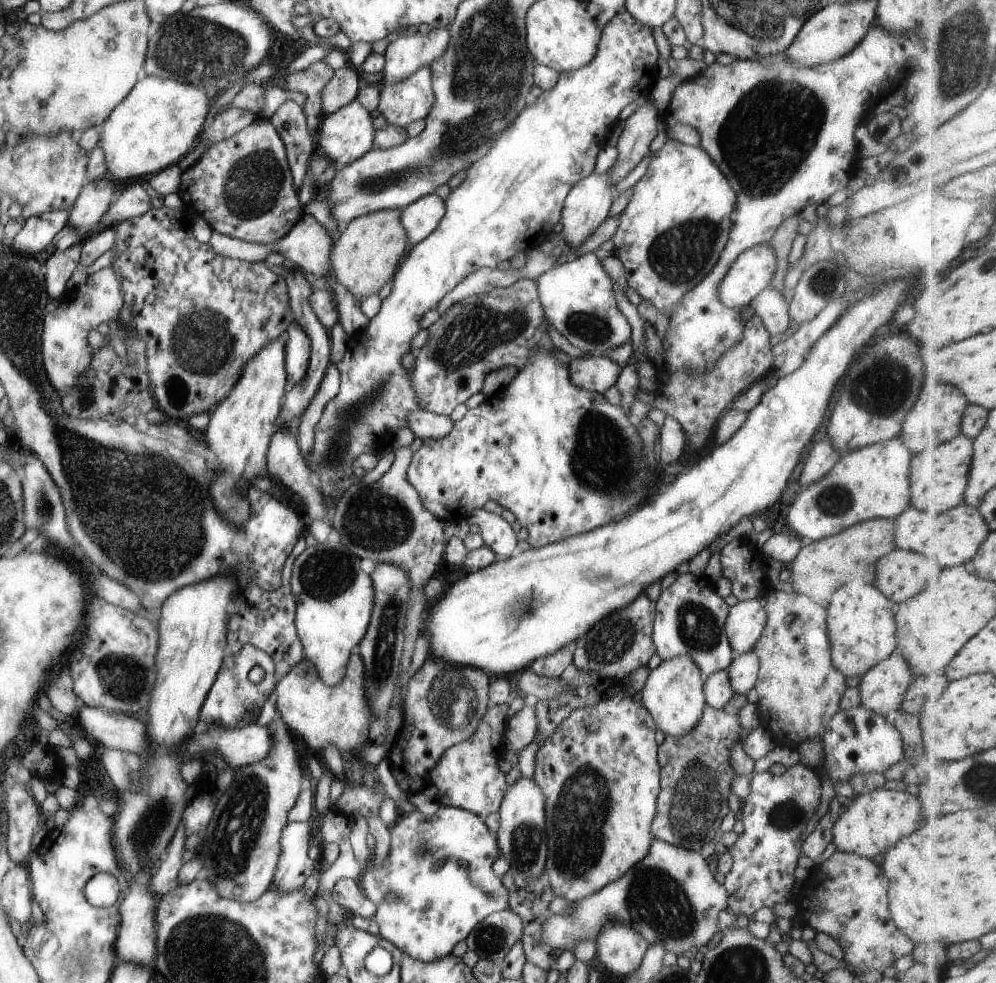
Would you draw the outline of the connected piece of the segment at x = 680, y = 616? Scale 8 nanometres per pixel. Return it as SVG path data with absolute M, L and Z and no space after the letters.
M685 570L680 572L668 588L661 590L656 603L652 635L656 653L662 661L676 655L691 656L700 667L704 681L709 674L724 670L735 657L725 629L730 609L705 574L696 576Z

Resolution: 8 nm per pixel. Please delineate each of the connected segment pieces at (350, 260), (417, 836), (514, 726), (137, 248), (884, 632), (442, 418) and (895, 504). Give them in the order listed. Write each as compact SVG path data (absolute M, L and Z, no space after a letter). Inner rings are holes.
M384 209L352 219L332 248L330 262L336 271L334 279L346 286L354 298L364 300L379 293L411 247L400 220L402 211L403 209Z
M442 805L431 820L420 811L400 815L391 826L390 834L391 850L387 859L382 865L373 864L360 876L358 884L366 898L377 906L372 919L379 926L379 936L395 944L406 955L424 962L448 956L482 919L509 908L508 889L492 871L492 864L501 856L501 850L495 834L490 832L481 816L452 805ZM388 893L397 896L395 903L386 902Z
M534 704L523 708L508 720L504 733L504 749L520 752L535 739L538 732L538 717Z
M163 205L160 208L151 208L142 216L128 219L117 223L112 229L116 231L116 243L113 250L118 252L118 256L112 262L111 269L114 269L122 281L121 289L124 297L124 304L131 306L131 315L134 321L136 334L147 343L145 352L147 357L147 372L150 377L151 389L157 402L157 408L165 412L171 421L187 424L189 417L210 413L215 406L226 398L232 390L235 382L241 377L247 362L267 344L270 344L276 337L284 334L287 324L292 322L292 312L289 306L289 296L286 293L285 278L275 275L274 272L266 268L266 261L248 262L219 255L210 243L200 243L194 238L191 231L192 219L186 211L186 207L169 208Z
M853 580L839 586L827 606L828 638L833 665L845 676L862 676L897 651L895 614L899 603L884 596L871 583Z
M418 409L407 416L409 428L422 440L444 438L453 429L450 415L439 415L424 409Z
M899 435L844 453L821 479L809 484L790 506L788 522L801 538L822 540L868 519L894 519L911 504L909 470L913 453Z

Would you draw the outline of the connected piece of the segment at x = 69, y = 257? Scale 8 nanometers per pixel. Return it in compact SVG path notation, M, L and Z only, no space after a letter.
M84 241L74 243L64 250L51 250L44 265L45 287L49 297L60 298L66 292L66 282L70 280L74 270L80 269L80 251Z

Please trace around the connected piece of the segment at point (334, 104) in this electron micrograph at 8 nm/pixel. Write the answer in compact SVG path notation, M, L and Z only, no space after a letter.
M347 64L335 71L334 76L325 84L321 94L322 110L326 115L342 108L356 99L363 82L359 71Z

